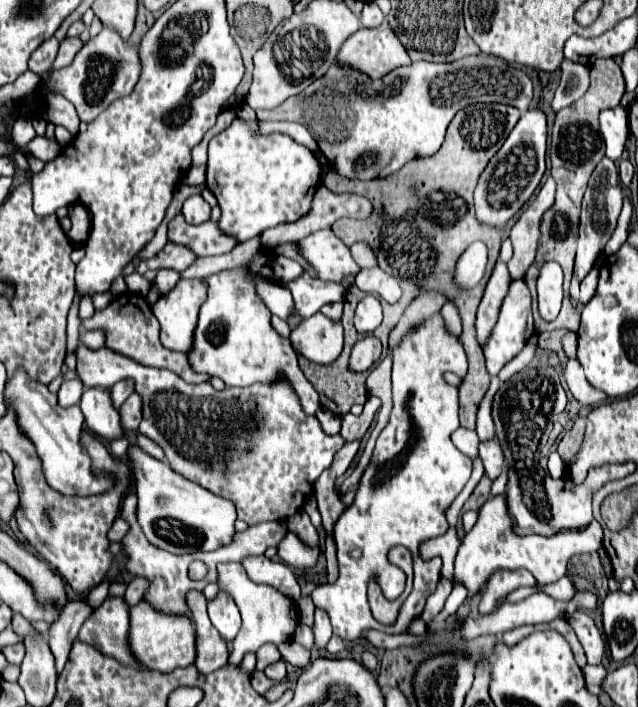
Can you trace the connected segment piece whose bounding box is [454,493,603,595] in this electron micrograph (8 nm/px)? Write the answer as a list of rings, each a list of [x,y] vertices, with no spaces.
[[[506,493],[490,497],[478,509],[478,521],[472,531],[466,533],[460,551],[456,555],[454,565],[454,581],[460,581],[468,587],[468,595],[476,595],[486,579],[496,569],[528,569],[538,583],[552,583],[564,577],[566,563],[576,553],[592,553],[602,547],[603,529],[598,521],[592,521],[584,531],[560,531],[554,537],[531,535],[531,538],[522,538],[514,533],[512,519],[508,515]]]

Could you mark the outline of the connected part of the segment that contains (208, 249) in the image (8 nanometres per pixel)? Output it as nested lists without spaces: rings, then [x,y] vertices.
[[[176,215],[168,223],[168,239],[190,247],[198,257],[224,255],[238,245],[238,239],[228,233],[224,235],[216,221],[208,221],[204,225],[190,225],[182,215]]]

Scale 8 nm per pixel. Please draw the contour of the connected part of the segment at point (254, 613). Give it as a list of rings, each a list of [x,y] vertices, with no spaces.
[[[220,563],[218,565],[218,587],[228,591],[240,613],[242,613],[242,629],[236,635],[236,639],[232,641],[232,653],[228,663],[242,663],[246,653],[256,653],[264,643],[274,643],[274,645],[282,645],[286,641],[292,639],[294,629],[298,625],[298,611],[292,599],[288,599],[286,595],[282,595],[280,591],[276,591],[270,585],[262,585],[262,583],[254,583],[244,567],[240,563]]]

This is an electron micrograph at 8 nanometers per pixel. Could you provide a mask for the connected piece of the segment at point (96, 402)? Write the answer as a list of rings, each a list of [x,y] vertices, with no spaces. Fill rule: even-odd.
[[[90,387],[84,391],[80,401],[86,425],[92,433],[104,437],[104,439],[116,439],[122,435],[120,427],[120,413],[114,409],[110,391]]]

